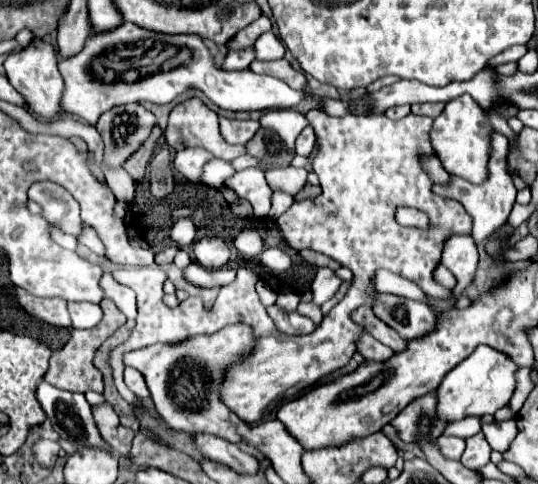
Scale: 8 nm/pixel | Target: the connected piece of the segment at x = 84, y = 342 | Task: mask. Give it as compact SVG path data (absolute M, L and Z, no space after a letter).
M103 299L101 307L103 307L103 319L95 327L85 329L85 331L73 329L69 343L63 349L59 349L59 351L55 351L51 355L49 371L45 373L45 381L53 383L59 389L67 389L67 391L81 391L81 393L97 391L97 393L103 393L103 377L101 377L101 373L93 365L93 355L99 349L99 345L107 337L111 337L125 323L125 315L117 309L117 305L111 299Z

